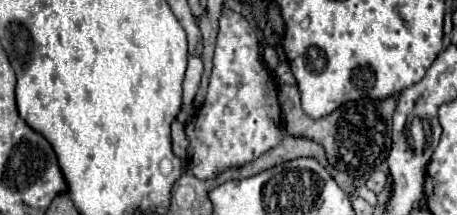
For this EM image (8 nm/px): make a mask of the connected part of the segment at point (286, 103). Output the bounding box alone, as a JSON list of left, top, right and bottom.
[278,86,396,180]

